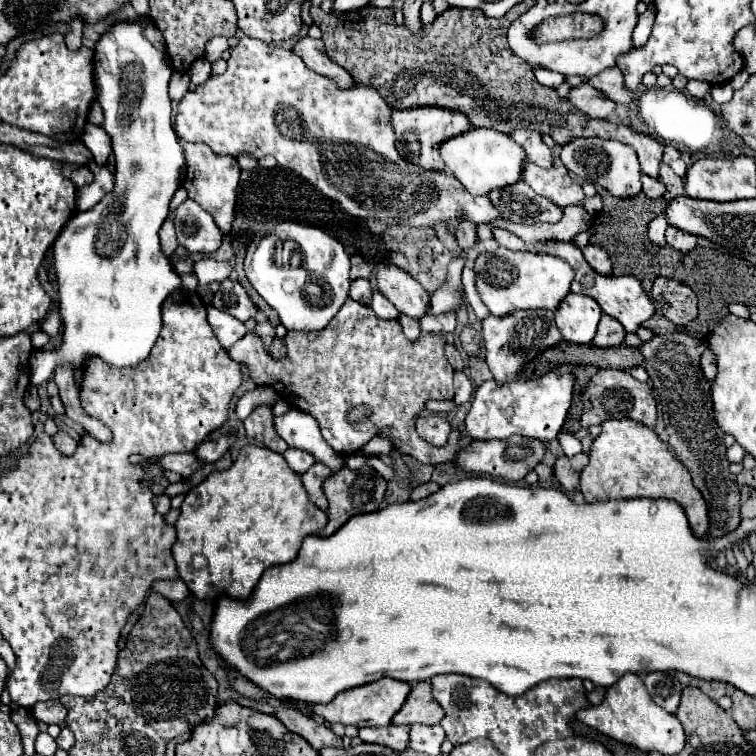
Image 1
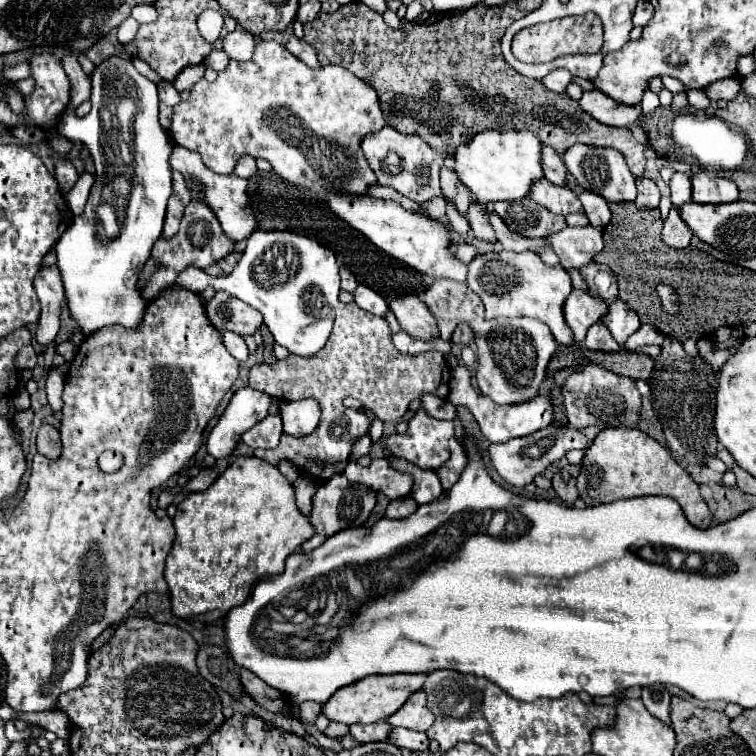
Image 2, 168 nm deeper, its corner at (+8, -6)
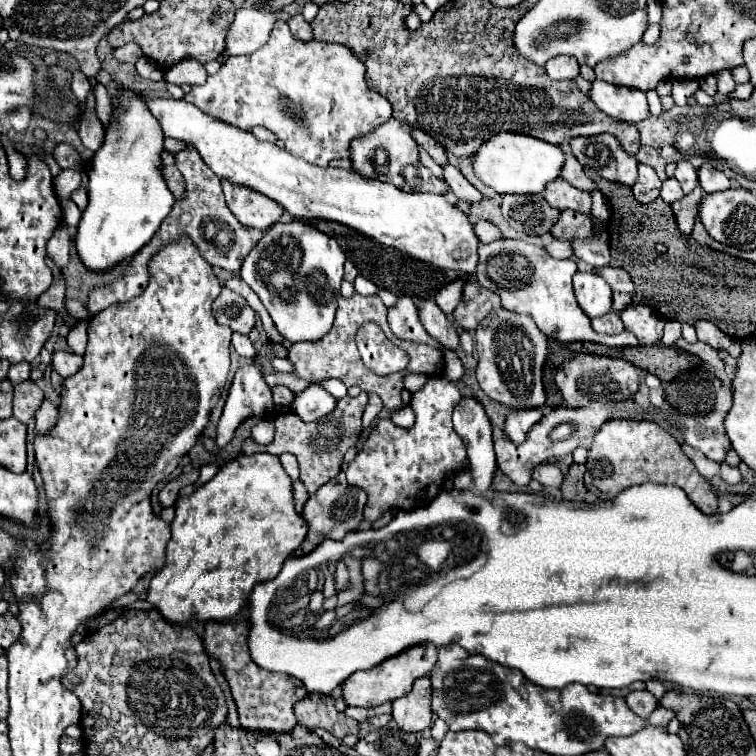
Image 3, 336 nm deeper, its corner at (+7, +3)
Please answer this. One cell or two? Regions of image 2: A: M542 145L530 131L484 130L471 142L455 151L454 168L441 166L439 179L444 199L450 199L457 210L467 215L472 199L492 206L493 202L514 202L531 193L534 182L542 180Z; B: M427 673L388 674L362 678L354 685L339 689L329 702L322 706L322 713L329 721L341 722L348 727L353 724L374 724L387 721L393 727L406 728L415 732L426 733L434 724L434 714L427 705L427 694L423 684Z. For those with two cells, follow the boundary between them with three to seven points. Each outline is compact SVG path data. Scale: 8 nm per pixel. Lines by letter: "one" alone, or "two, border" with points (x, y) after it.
A: two, border (453, 168), (462, 183), (473, 198)
B: two, border (422, 689), (414, 691), (387, 720)

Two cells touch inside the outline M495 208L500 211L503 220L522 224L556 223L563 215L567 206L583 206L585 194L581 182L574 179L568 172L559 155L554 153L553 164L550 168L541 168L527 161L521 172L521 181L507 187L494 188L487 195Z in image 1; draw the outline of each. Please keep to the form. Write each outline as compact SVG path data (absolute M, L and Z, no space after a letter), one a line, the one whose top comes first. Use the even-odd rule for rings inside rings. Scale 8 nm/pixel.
M557 153L553 155L553 164L550 168L541 168L527 161L521 172L521 181L539 196L552 200L562 209L566 209L567 206L580 207L584 204L585 194L581 182L568 172Z
M518 181L507 187L494 188L487 195L503 220L522 224L556 223L563 209L552 200L539 196L525 182Z

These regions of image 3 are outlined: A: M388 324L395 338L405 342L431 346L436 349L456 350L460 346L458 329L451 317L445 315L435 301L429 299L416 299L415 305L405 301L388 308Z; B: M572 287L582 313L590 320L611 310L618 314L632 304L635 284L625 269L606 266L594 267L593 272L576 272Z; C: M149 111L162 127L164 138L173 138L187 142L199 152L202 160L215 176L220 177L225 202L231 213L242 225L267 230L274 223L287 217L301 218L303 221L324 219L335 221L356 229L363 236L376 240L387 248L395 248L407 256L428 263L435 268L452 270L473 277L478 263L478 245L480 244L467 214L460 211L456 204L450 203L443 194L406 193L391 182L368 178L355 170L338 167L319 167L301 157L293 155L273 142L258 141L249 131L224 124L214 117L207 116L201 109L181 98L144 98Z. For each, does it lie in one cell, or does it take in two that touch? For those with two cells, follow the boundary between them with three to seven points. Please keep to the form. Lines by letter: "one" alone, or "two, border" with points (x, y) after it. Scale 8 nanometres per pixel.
A: two, border (415, 305), (419, 322), (444, 347)
B: two, border (592, 272), (598, 274), (610, 287), (612, 309)
C: two, border (220, 178), (224, 177), (237, 184), (245, 184), (268, 196), (278, 203), (287, 216)

